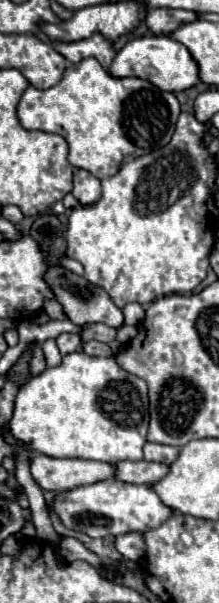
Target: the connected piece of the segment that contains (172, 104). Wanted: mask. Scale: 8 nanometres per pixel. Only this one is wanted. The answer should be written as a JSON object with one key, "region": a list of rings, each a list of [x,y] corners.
{"region":[[[84,59],[66,69],[56,87],[38,91],[28,87],[18,103],[18,119],[24,129],[38,129],[62,135],[68,143],[68,161],[72,167],[86,169],[98,179],[120,171],[124,157],[140,157],[170,143],[180,115],[180,103],[174,93],[154,87],[150,81],[126,77],[116,79],[96,59]]]}

